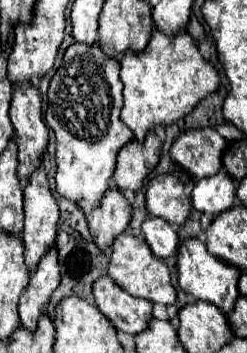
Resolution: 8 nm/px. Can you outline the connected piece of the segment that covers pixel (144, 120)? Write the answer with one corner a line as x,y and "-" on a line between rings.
152,27
152,39
144,51
128,51
120,61
120,79
124,83
122,121
132,129
134,137
142,141
156,123
168,125
192,111
208,93
218,89
216,67
202,57
196,41
188,31
164,35

